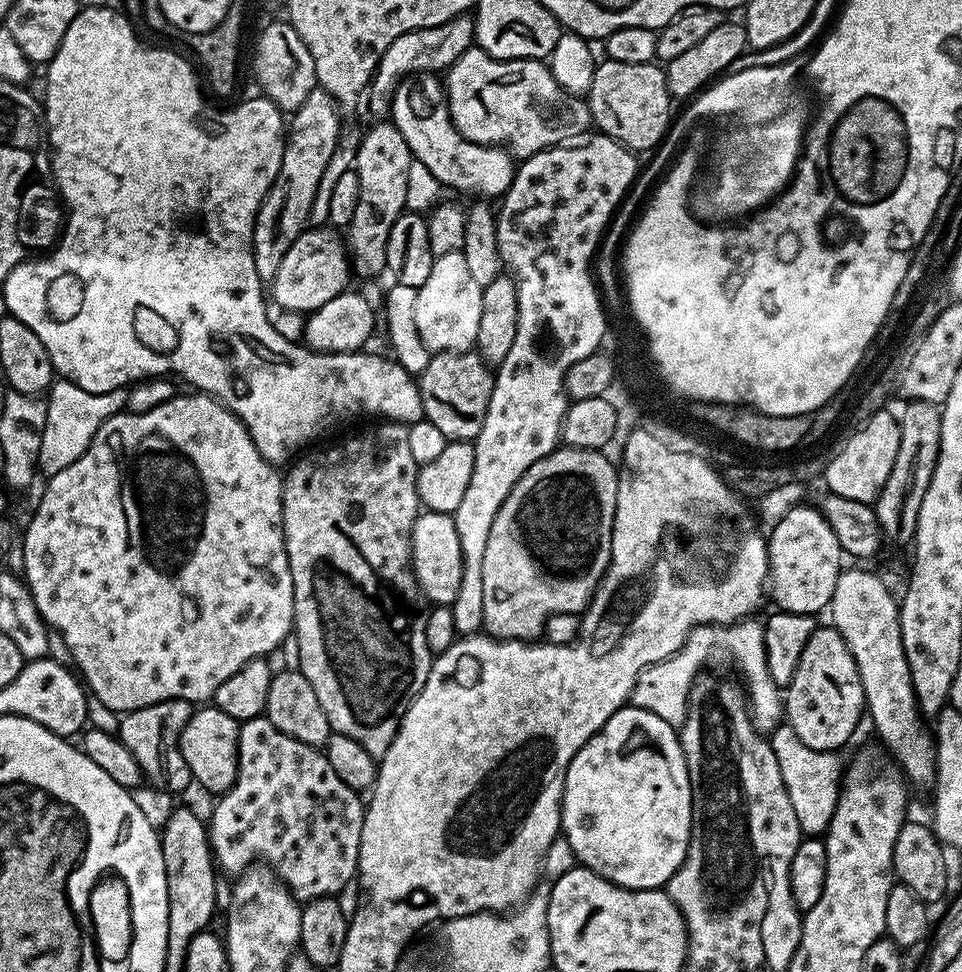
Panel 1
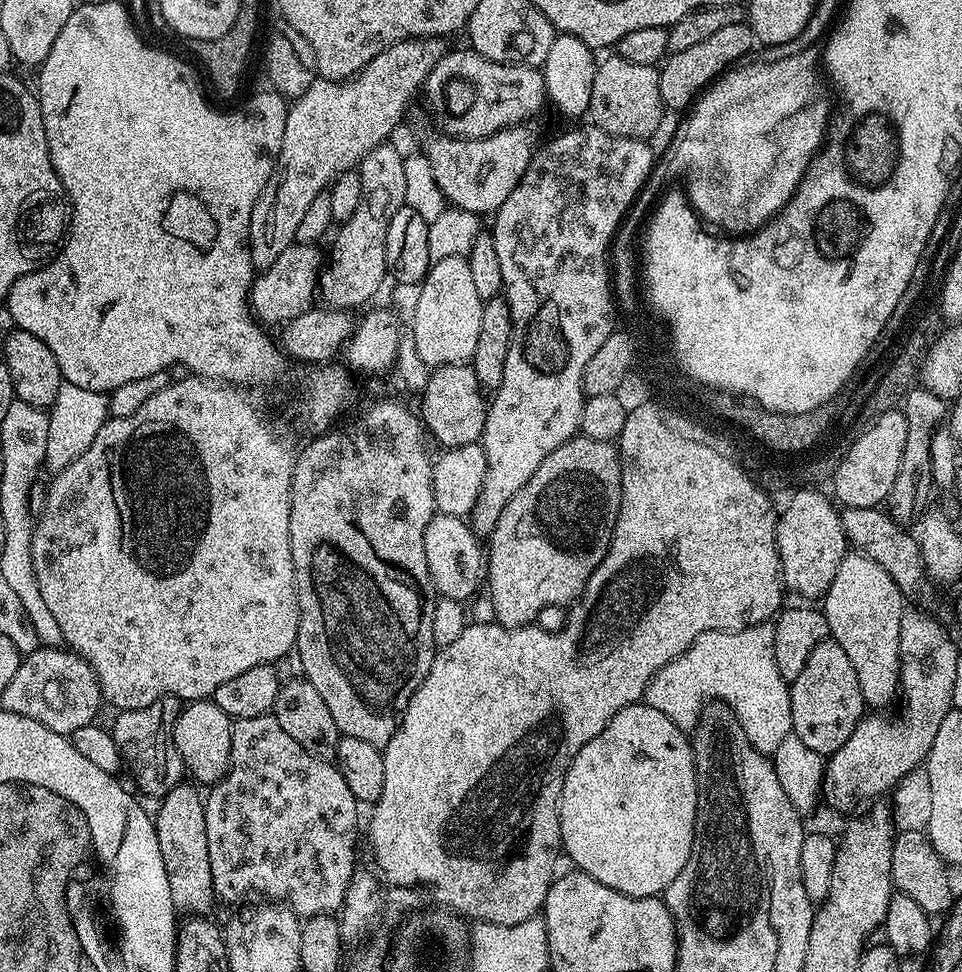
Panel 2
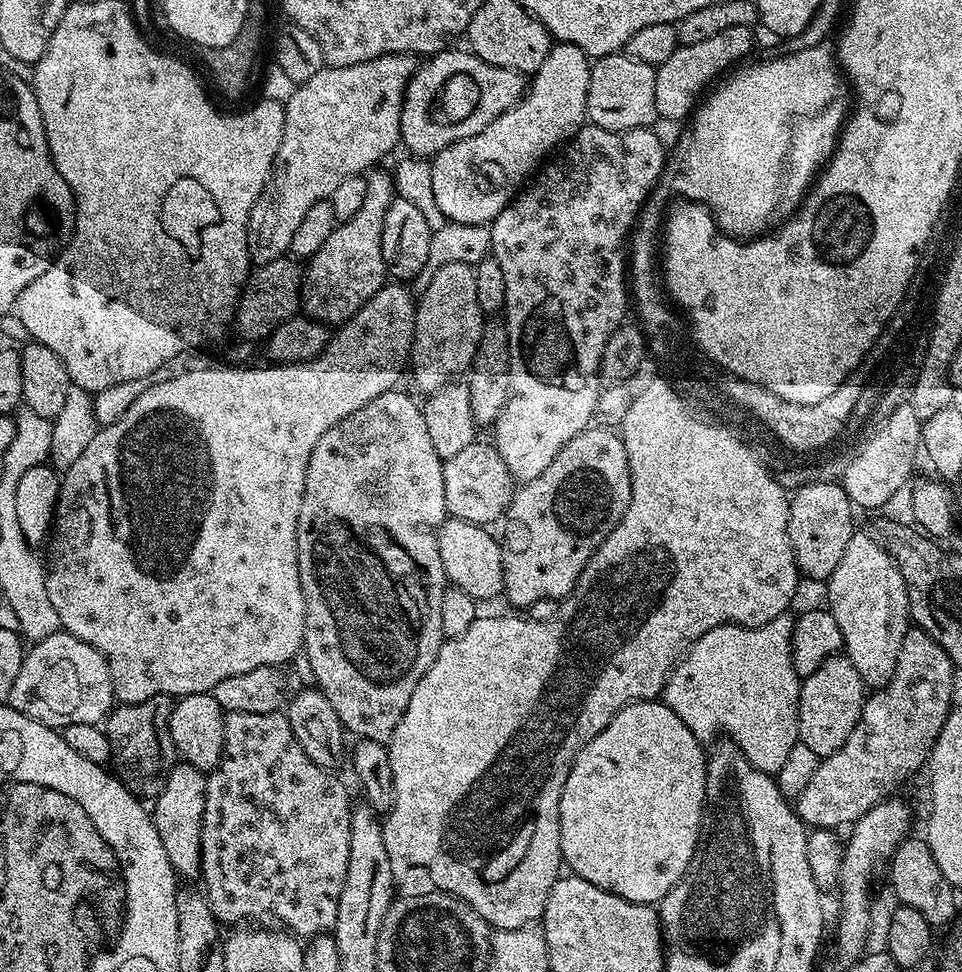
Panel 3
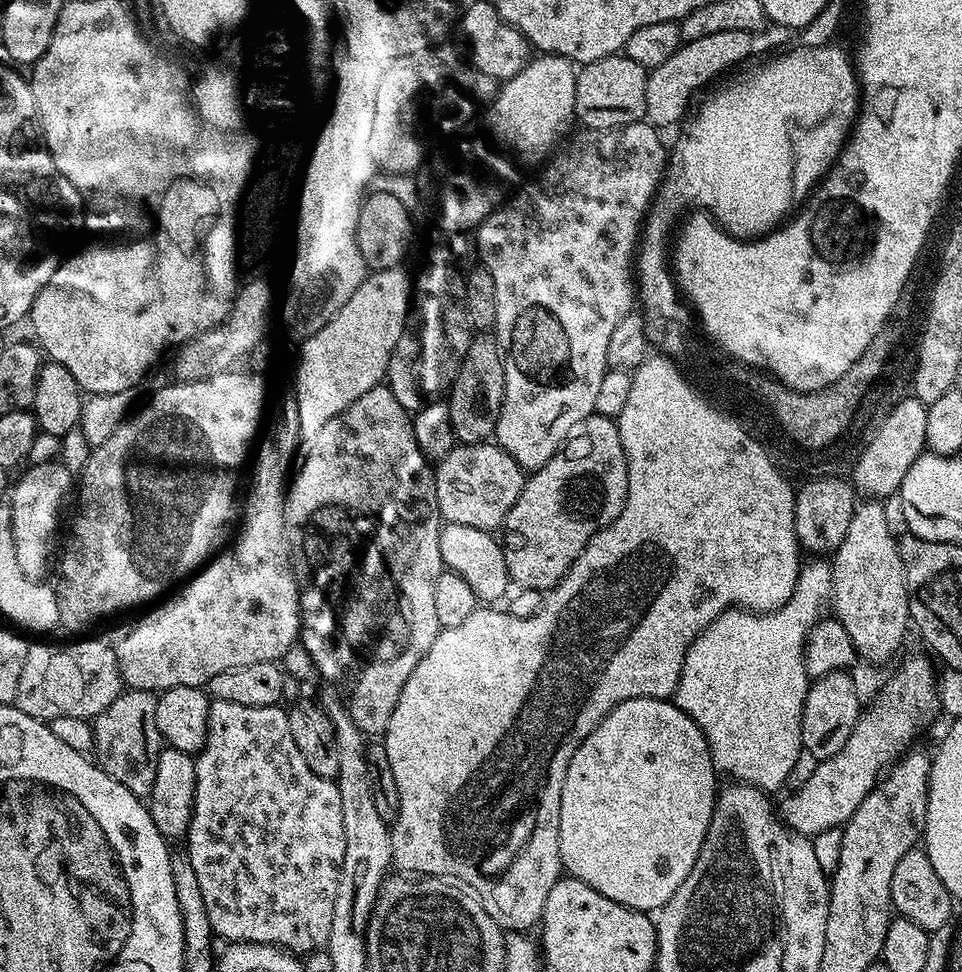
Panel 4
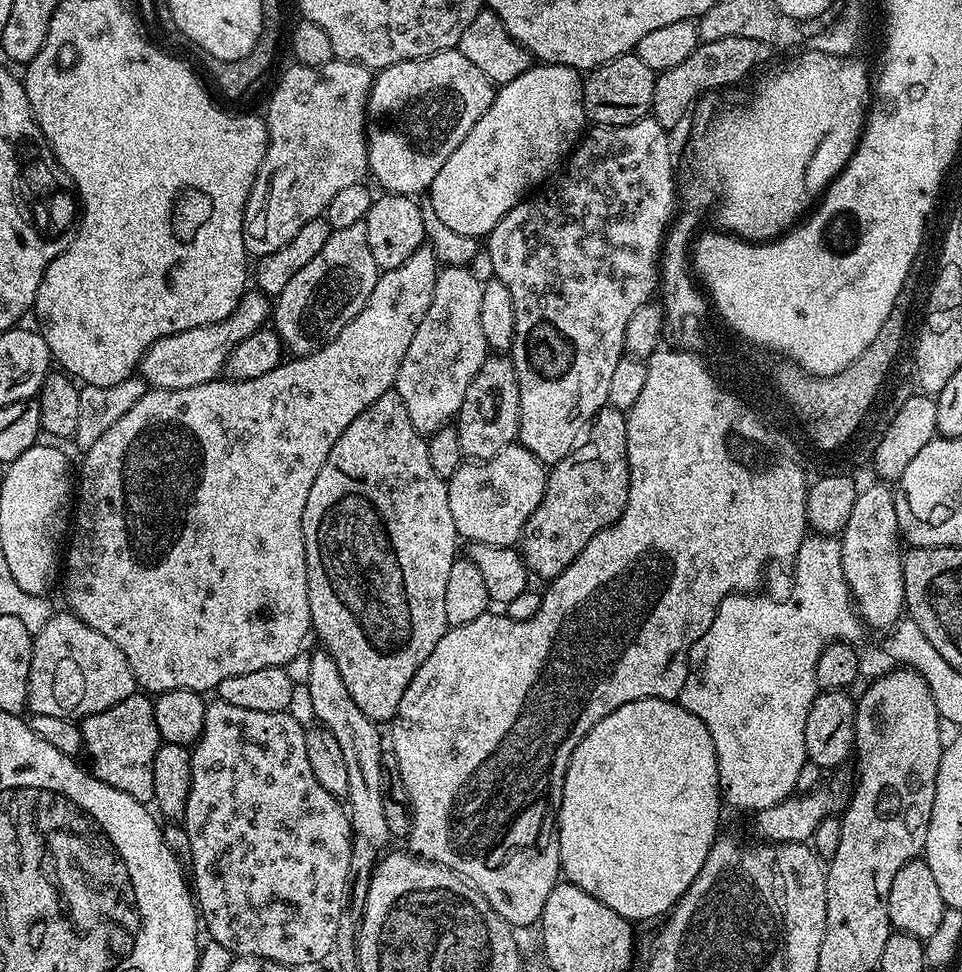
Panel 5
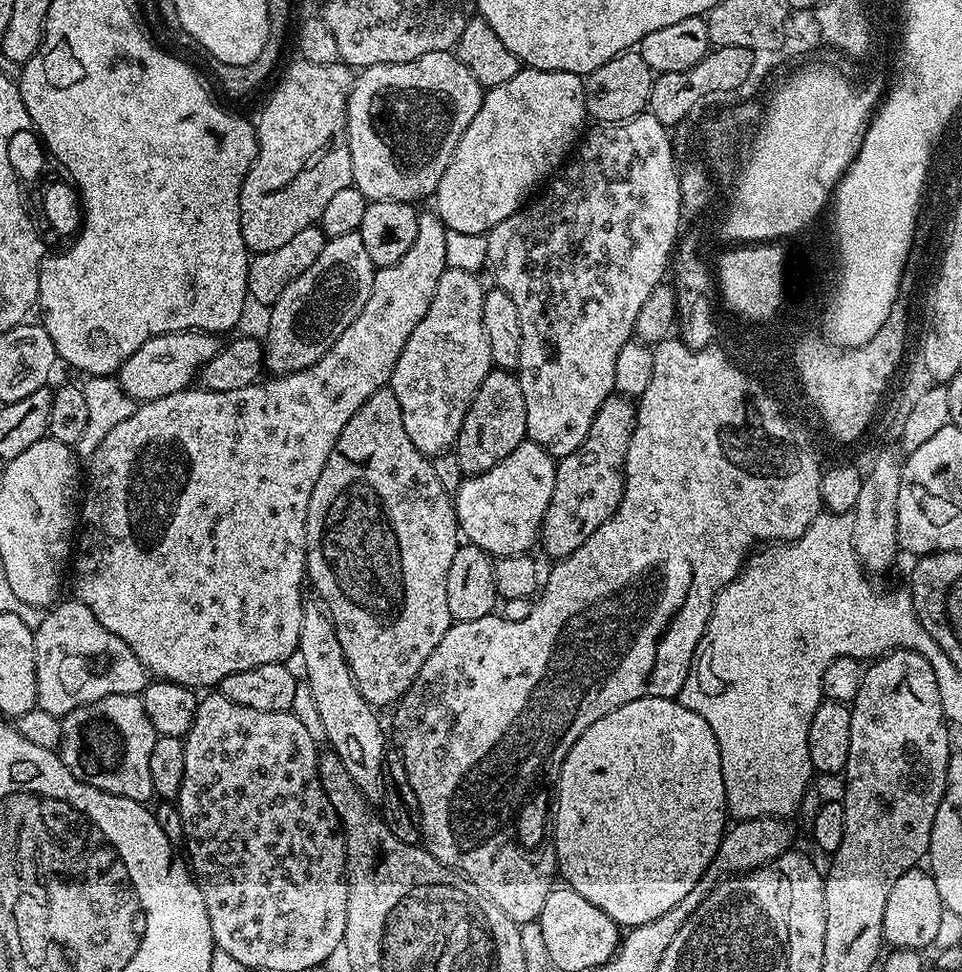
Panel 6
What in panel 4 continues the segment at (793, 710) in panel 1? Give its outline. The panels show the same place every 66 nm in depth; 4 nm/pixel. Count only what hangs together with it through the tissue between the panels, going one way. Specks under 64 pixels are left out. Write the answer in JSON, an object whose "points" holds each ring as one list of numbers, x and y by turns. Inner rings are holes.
{"points":[[831,672,815,677,809,683,806,702,802,710,802,742,804,751,814,754,817,762,830,758,846,746,846,738,854,730,862,711,860,696,856,693,856,684,848,672]]}

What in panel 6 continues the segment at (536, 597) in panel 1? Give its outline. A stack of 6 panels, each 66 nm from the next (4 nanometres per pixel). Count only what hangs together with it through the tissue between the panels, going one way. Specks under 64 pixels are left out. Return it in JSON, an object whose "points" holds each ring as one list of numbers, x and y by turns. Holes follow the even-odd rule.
{"points":[[613,394,602,402,582,446,568,456,559,457,554,478,554,494,550,506,546,510,544,520,540,523,539,547,544,547,544,552,551,558,563,558,574,554,602,522,606,522,618,510,620,499,624,497,624,463,630,446,630,438,634,434,636,425,636,404,629,397]]}

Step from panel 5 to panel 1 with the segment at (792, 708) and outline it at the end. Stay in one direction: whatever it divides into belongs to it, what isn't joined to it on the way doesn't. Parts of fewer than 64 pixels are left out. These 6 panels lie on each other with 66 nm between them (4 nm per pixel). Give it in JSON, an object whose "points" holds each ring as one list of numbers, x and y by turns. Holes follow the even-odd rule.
{"points":[[745,618,727,626,715,622,698,625,688,635,684,645,664,660,662,667,649,666,638,674,638,682,634,682,632,691,631,707,650,710,650,714,658,714,662,722,670,722,672,728,679,730,686,722,692,684,715,656,729,656,736,663,757,732,773,732,785,719,784,698,781,688,776,685,774,678,770,678,770,670,766,666,764,626,756,618]]}

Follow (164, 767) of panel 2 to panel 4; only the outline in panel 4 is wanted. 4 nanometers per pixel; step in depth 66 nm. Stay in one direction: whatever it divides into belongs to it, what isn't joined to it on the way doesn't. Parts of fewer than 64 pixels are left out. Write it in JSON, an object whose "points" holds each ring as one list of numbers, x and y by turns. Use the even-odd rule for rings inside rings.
{"points":[[124,690,105,712,91,721,95,763,103,772,110,774,114,782,122,782,130,794,141,798,152,795,162,751,162,737,156,725,157,699,155,692]]}

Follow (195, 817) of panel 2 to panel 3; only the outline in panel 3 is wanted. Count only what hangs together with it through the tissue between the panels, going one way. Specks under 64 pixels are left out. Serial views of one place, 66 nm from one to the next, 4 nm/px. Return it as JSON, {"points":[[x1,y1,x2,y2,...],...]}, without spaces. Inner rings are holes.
{"points":[[176,762,167,769,164,776,164,785,159,794,154,798,156,805,151,805,150,815,154,826,158,830,158,838,162,838,162,850,166,850,166,858,170,860,170,866,177,877,199,877,200,855,202,854,202,814,206,810,206,782,205,773,198,771,194,766,183,762]]}

